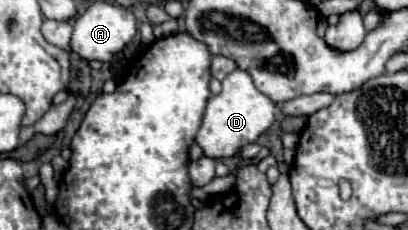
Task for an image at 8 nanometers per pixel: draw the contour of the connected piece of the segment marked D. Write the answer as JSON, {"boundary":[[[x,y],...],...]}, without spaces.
{"boundary":[[[235,69],[235,73],[229,73],[223,79],[223,91],[209,97],[195,141],[201,145],[207,157],[235,157],[243,145],[257,141],[257,137],[273,125],[273,117],[275,103],[255,87],[253,77],[247,71]]]}

